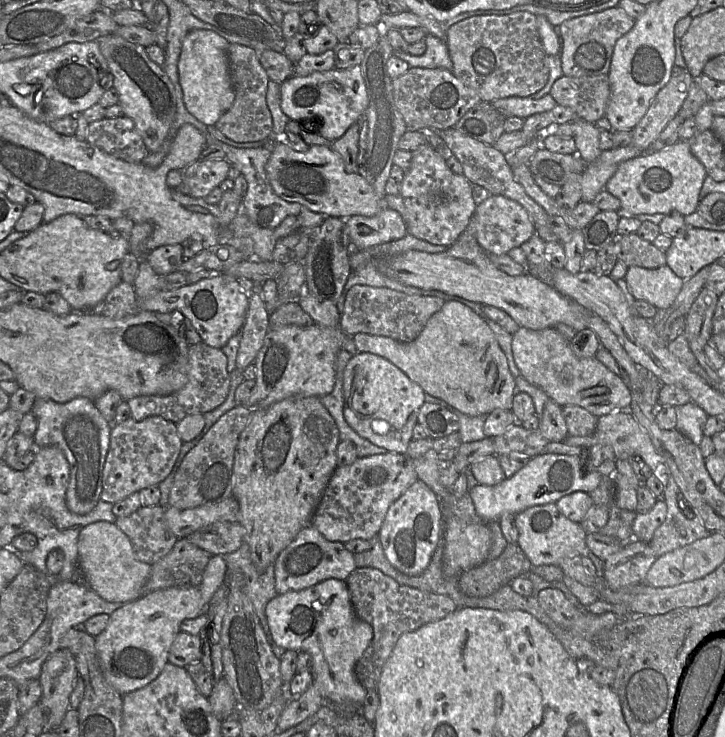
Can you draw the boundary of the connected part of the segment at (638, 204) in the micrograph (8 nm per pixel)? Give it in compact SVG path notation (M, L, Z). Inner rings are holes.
M680 140L660 151L643 153L621 163L604 190L620 200L619 216L657 213L686 216L696 211L706 177L706 169L692 154L689 142Z

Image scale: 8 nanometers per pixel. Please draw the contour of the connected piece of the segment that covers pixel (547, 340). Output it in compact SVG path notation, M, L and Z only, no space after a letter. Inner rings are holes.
M520 327L512 338L512 353L521 375L531 384L542 389L549 399L560 406L578 405L599 417L628 409L631 390L622 378L610 371L595 356L577 357L566 340L555 327L531 330Z

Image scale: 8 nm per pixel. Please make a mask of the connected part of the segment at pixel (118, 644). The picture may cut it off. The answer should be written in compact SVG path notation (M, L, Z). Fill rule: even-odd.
M195 586L157 590L124 603L110 615L107 627L95 637L97 656L106 681L121 695L153 681L168 662L169 650L180 632L181 622L205 614L207 605L200 587Z

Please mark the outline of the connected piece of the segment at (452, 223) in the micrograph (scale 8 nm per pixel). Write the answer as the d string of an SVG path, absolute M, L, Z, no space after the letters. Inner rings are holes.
M430 144L412 154L412 163L400 184L406 208L408 233L434 245L450 247L464 232L476 210L473 185L464 175L453 173L445 158Z

